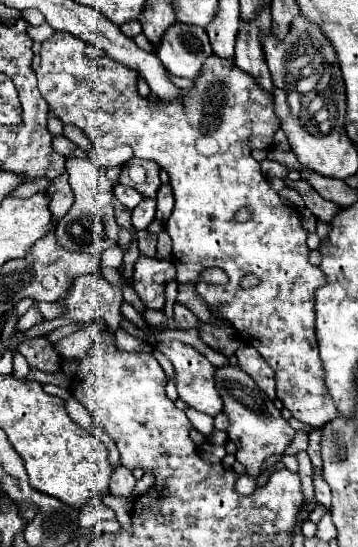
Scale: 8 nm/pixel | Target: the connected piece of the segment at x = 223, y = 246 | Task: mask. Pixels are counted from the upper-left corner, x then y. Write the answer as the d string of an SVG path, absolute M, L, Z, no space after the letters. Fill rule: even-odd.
M56 31L50 39L46 39L42 43L42 61L40 65L34 69L36 71L36 77L38 77L38 89L42 93L42 97L46 99L48 107L52 111L56 111L56 115L60 117L62 123L72 123L76 127L80 127L82 131L88 133L92 145L96 147L104 147L104 149L112 149L112 147L118 147L118 145L130 145L134 149L134 157L143 160L156 161L162 169L168 171L170 175L170 187L172 187L172 193L174 193L174 199L176 199L176 205L174 205L174 211L170 215L170 219L166 221L166 231L168 235L172 237L172 263L176 265L176 281L178 283L188 283L192 281L196 285L196 293L206 301L206 305L210 307L210 311L218 317L228 317L228 321L232 323L232 327L236 329L236 333L246 341L250 337L250 343L258 349L258 353L266 359L266 363L274 369L276 373L276 395L278 399L284 403L286 409L292 411L292 415L302 421L304 425L310 425L310 427L324 427L326 423L330 423L338 411L334 407L334 401L330 399L330 393L326 391L326 385L324 385L324 371L322 371L322 361L320 361L320 355L318 355L318 341L316 341L316 331L314 331L314 325L316 325L316 311L314 311L314 291L320 289L322 285L326 285L326 275L322 273L320 267L314 267L310 265L308 261L308 255L310 255L310 249L306 245L306 237L308 233L304 231L302 227L302 221L298 212L289 205L284 205L280 199L278 199L278 193L268 185L268 179L262 175L260 171L260 163L250 155L252 149L270 149L273 147L274 133L280 129L280 121L278 117L274 115L274 109L272 109L272 97L266 95L256 83L254 79L250 79L250 75L246 75L244 71L238 71L238 67L234 63L218 63L218 59L214 59L214 55L206 61L206 67L202 67L202 75L194 81L194 89L192 91L182 91L184 97L178 99L178 103L156 103L156 101L148 101L144 97L138 95L136 91L136 81L138 81L138 73L122 63L116 63L114 59L110 59L100 47L94 47L92 43L86 43L84 39L76 39L74 35L70 33L62 33L62 31ZM240 209L248 209L252 213L250 221L246 223L234 223L234 215L240 211ZM204 267L220 267L228 273L230 277L230 283L228 285L208 285L200 279L200 271ZM244 275L254 275L258 277L258 285L256 287L250 287L250 289L242 289L240 281L244 279Z

